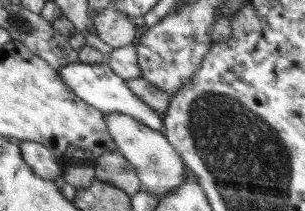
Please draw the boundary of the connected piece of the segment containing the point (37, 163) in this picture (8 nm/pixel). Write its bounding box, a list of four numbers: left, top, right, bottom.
[19,140,62,180]

